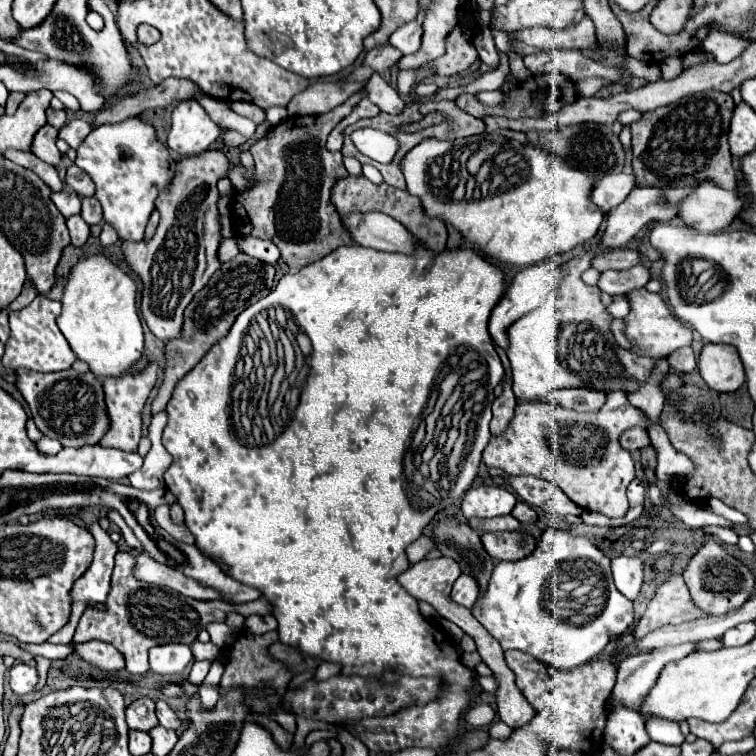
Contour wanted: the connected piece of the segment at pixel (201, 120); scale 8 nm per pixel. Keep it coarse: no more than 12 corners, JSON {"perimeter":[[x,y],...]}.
{"perimeter":[[196,100],[172,112],[168,148],[208,150],[222,134]]}

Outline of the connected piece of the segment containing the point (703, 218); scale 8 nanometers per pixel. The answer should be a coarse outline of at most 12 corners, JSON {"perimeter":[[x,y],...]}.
{"perimeter":[[704,182],[680,204],[698,232],[728,228],[742,208],[736,190]]}

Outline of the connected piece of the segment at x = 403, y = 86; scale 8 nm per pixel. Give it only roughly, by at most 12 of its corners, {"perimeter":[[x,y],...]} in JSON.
{"perimeter":[[416,70],[398,74],[398,92],[410,94],[416,78]]}

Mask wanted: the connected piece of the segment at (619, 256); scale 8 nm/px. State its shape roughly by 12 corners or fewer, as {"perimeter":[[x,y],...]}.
{"perimeter":[[614,248],[598,254],[598,270],[628,270],[642,262],[638,250]]}

